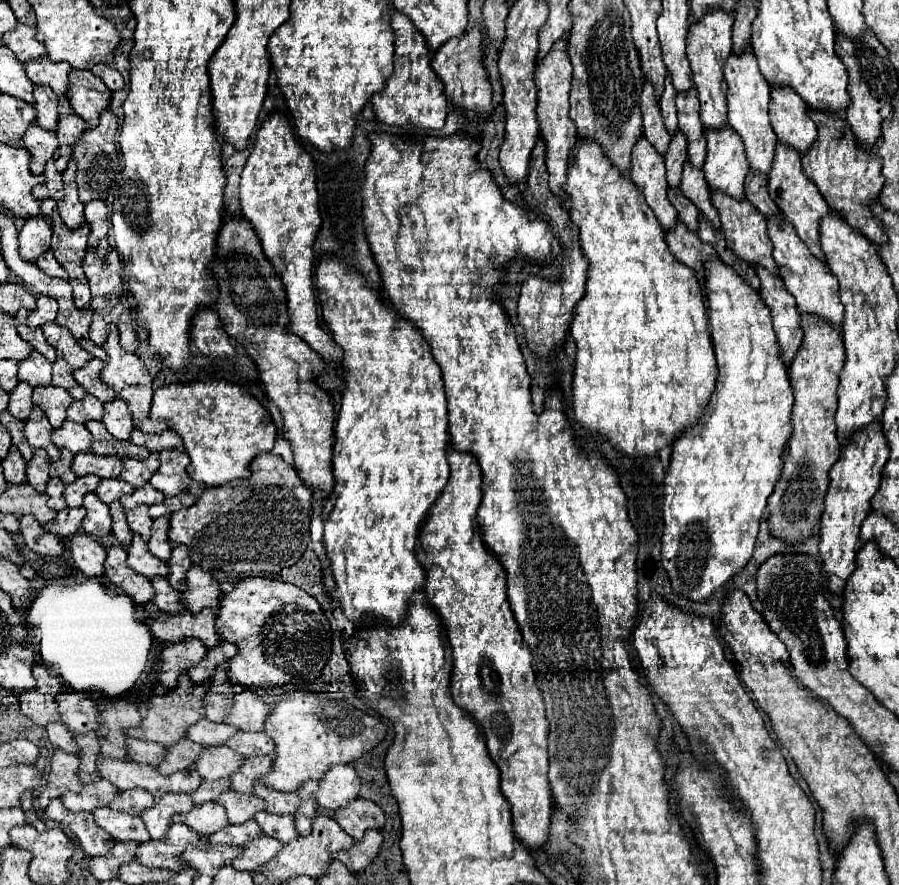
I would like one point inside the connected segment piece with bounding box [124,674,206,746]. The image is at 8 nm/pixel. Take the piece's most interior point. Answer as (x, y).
(166, 718)

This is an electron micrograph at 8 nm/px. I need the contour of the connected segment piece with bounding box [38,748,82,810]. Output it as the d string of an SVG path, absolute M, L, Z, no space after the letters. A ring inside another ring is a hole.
M60 748L54 750L52 758L50 758L50 774L48 774L48 784L46 790L42 790L42 794L38 796L40 808L44 810L48 806L48 800L60 796L62 790L80 790L82 782L78 778L78 756L68 754Z

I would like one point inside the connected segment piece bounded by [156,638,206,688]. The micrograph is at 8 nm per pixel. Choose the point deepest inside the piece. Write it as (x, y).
(174, 659)

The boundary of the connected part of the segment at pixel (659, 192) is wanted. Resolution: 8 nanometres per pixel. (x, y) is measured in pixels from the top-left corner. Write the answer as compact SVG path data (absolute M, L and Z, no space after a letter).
M640 138L632 150L632 170L630 180L644 192L646 204L654 210L658 222L664 230L670 230L678 224L678 216L674 206L670 204L666 192L666 170L664 158L652 150L652 144L646 138Z

